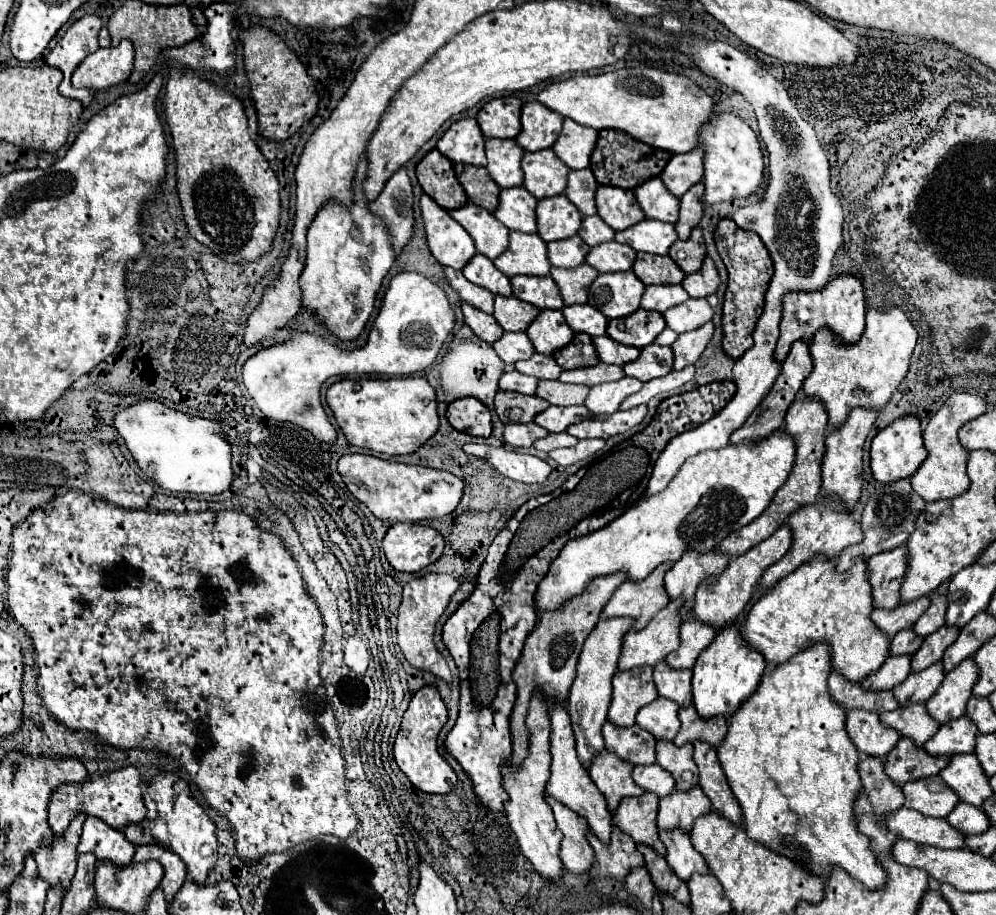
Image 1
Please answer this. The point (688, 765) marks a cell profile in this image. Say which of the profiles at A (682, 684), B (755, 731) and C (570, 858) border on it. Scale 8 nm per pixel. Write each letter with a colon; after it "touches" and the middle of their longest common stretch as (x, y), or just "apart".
A: apart
B: apart
C: apart

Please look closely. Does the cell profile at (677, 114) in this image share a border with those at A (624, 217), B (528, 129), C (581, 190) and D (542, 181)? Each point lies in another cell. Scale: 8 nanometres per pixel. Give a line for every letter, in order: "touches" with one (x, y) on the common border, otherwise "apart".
A: apart
B: touches (550, 109)
C: apart
D: apart

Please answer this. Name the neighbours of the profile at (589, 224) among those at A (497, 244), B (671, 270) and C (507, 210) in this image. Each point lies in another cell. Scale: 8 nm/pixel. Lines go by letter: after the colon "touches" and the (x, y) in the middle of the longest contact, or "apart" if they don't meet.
A: apart
B: apart
C: apart

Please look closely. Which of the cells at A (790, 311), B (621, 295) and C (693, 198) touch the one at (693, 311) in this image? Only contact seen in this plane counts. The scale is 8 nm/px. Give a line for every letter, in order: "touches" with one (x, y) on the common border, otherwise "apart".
A: apart
B: apart
C: apart

